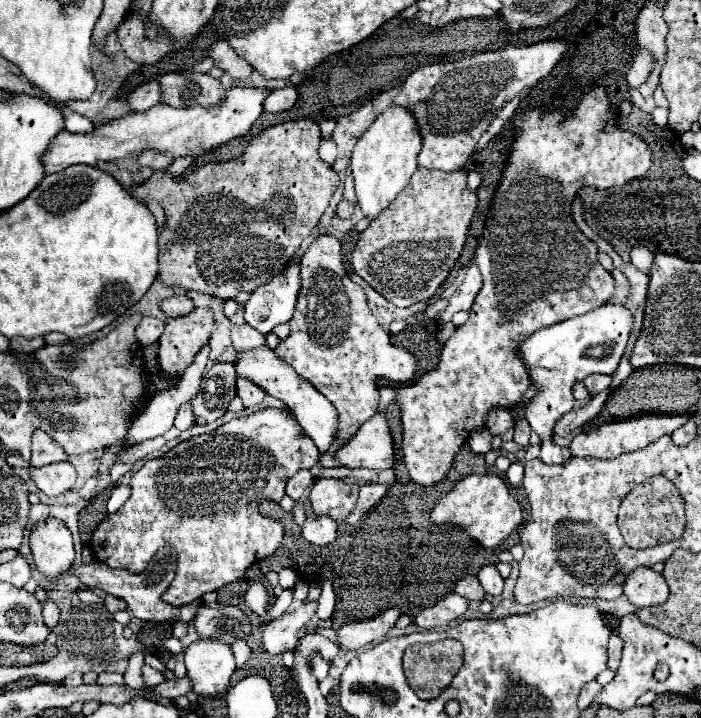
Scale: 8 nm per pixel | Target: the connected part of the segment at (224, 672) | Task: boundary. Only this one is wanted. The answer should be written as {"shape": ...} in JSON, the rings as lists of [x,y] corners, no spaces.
{"shape":[[[195,641],[185,649],[187,677],[193,693],[203,697],[219,697],[227,693],[231,675],[235,673],[233,651],[221,641]]]}

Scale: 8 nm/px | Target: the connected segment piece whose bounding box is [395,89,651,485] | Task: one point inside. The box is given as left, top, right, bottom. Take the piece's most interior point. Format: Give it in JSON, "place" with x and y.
{"place":[538,269]}

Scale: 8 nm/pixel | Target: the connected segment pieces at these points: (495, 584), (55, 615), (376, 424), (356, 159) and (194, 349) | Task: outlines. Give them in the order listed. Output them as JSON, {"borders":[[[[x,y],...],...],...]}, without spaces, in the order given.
{"borders":[[[[485,565],[481,571],[479,571],[479,581],[481,585],[487,589],[489,595],[501,595],[501,589],[503,589],[503,577],[499,575],[497,567],[495,565]]],[[[47,595],[47,599],[41,603],[43,605],[43,619],[49,627],[55,627],[59,621],[59,607],[51,601],[51,597]]],[[[383,411],[365,421],[359,431],[335,451],[335,459],[343,467],[365,469],[391,469],[393,465],[393,439]]],[[[391,105],[361,135],[351,155],[351,171],[355,179],[357,205],[361,207],[365,217],[377,219],[401,193],[401,189],[409,185],[409,177],[417,169],[419,151],[421,151],[421,135],[417,131],[413,115],[409,115],[409,111],[405,111],[403,107]]],[[[197,307],[193,313],[185,315],[185,317],[169,319],[165,323],[165,333],[161,335],[161,341],[159,341],[159,367],[161,367],[161,371],[171,379],[181,379],[183,371],[193,363],[195,355],[209,343],[215,327],[217,327],[217,323],[215,323],[213,311],[205,309],[205,307]]]]}

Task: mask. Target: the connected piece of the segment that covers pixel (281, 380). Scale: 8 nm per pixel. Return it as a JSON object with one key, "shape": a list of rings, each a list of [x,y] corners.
{"shape":[[[269,347],[255,349],[251,353],[239,353],[237,361],[235,361],[235,369],[237,369],[237,375],[253,381],[269,395],[281,399],[287,405],[287,409],[293,411],[299,425],[305,429],[305,435],[309,435],[315,441],[315,445],[319,447],[321,453],[327,453],[327,449],[331,447],[331,443],[337,437],[337,417],[339,417],[337,409],[333,407],[331,401],[321,397],[321,393],[309,381],[299,377],[285,361],[275,357],[275,353]]]}

